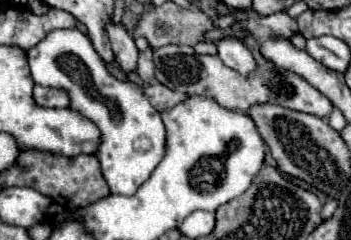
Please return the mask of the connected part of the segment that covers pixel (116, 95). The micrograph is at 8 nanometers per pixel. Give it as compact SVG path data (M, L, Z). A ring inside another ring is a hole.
M77 28L51 30L27 52L27 58L35 84L69 90L69 108L101 126L101 146L97 146L95 158L101 162L109 190L111 194L133 196L165 156L165 124L149 106L143 86L111 76L91 40Z

